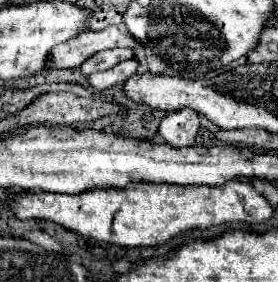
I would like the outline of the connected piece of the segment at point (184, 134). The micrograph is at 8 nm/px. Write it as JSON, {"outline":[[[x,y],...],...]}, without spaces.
{"outline":[[[189,108],[165,116],[159,126],[159,134],[163,136],[163,140],[175,148],[193,146],[197,132],[199,132],[199,116]]]}

